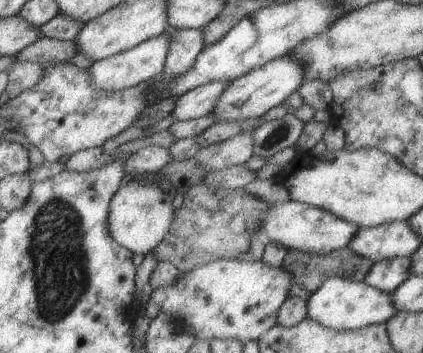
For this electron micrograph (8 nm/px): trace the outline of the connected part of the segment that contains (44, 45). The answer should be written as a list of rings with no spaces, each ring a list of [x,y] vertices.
[[[43,37],[37,42],[24,48],[17,56],[16,61],[31,61],[41,64],[42,61],[70,61],[79,51],[74,41],[60,41]]]

